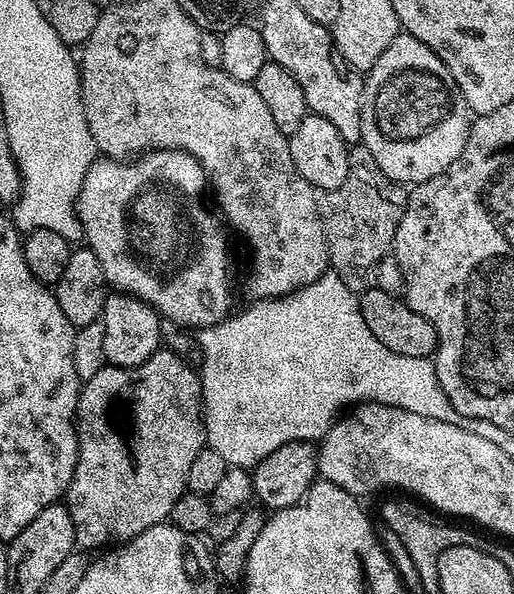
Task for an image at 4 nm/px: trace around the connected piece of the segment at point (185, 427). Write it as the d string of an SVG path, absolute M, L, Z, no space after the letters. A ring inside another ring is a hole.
M160 349L152 357L148 357L148 361L144 361L144 365L136 365L135 367L111 367L109 365L102 367L100 373L96 373L96 377L85 380L81 384L78 392L78 413L76 416L76 426L78 429L78 460L76 461L76 469L72 473L72 481L70 482L70 488L66 491L64 496L64 502L68 513L72 517L72 525L74 526L74 542L79 548L87 549L86 547L102 547L98 549L110 549L115 545L121 545L128 542L130 539L135 539L140 533L144 533L148 529L152 529L157 523L164 523L169 520L172 513L172 505L176 505L176 501L181 495L186 494L186 482L188 481L188 468L192 466L192 461L196 457L196 453L200 453L203 447L207 446L206 442L206 424L204 422L204 404L202 402L202 381L197 370L194 371L177 355L174 351L166 351L167 349ZM126 391L132 393L132 399L134 399L134 411L136 413L142 413L142 441L148 441L148 437L152 437L152 441L156 439L158 447L156 447L156 453L160 455L142 455L140 463L142 463L142 477L136 473L136 469L130 473L130 475L118 475L118 457L120 457L120 469L126 469L122 467L122 461L128 463L128 469L130 467L130 461L128 457L122 453L122 447L118 443L118 437L112 433L112 429L106 425L106 411L104 407L110 407L112 401L116 401L118 397L122 397Z

